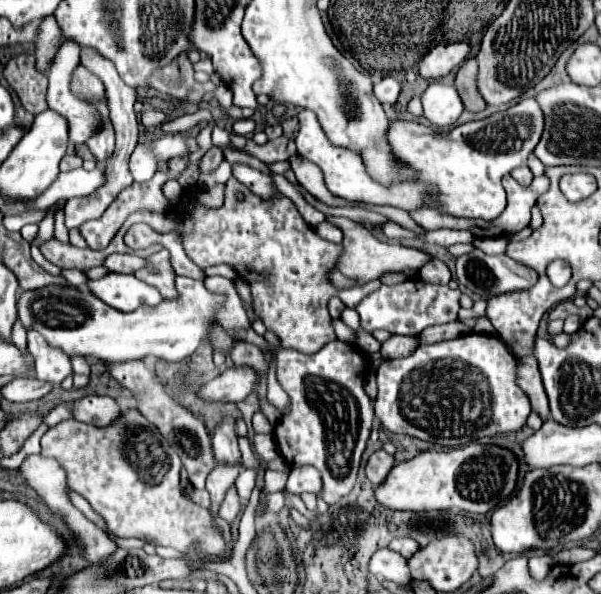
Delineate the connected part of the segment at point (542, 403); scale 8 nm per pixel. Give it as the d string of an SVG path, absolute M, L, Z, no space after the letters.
M534 356L528 358L520 358L518 360L518 384L524 388L524 392L530 396L532 402L532 410L542 418L548 420L550 416L550 408L548 408L548 398L542 386L542 378L540 378L540 370L538 370L538 362Z

